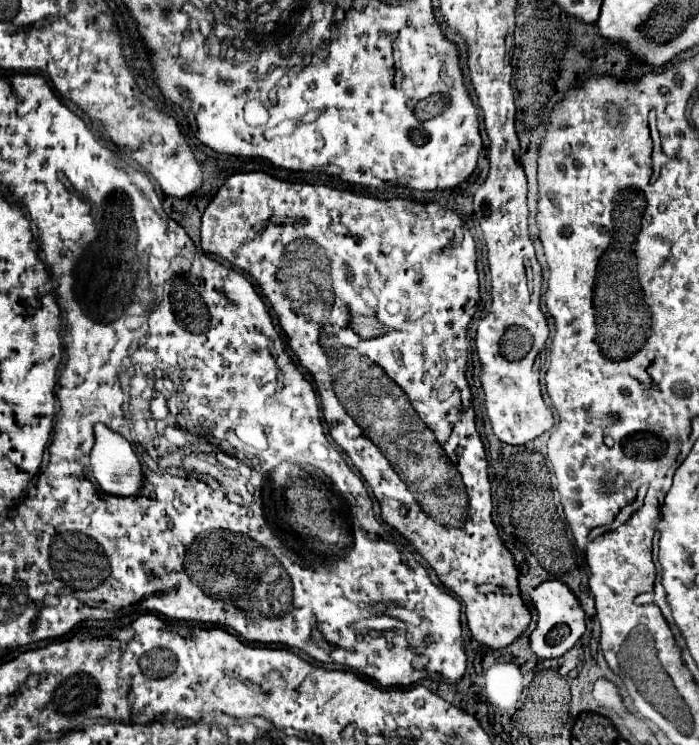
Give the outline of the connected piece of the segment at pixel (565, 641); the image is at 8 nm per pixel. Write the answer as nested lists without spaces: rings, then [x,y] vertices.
[[[553,579],[553,581],[545,581],[545,583],[541,583],[539,587],[533,589],[531,603],[533,603],[535,611],[537,611],[537,627],[529,637],[531,651],[539,659],[561,657],[585,633],[585,613],[583,613],[579,601],[575,599],[575,595],[569,591],[569,587],[563,581]]]

